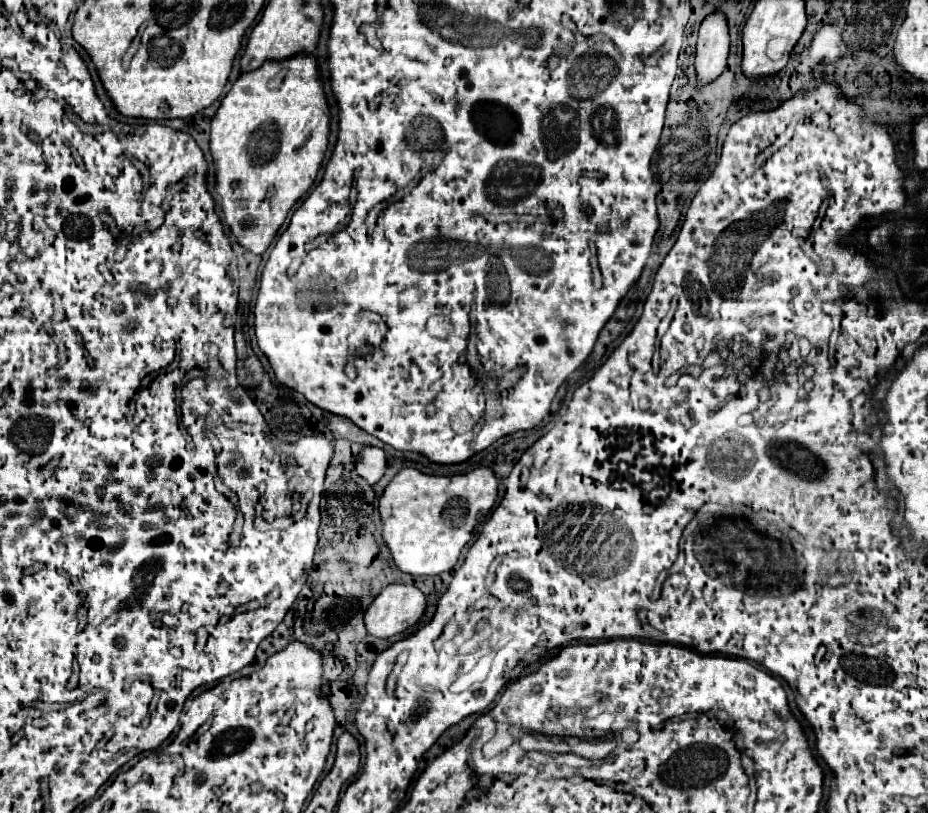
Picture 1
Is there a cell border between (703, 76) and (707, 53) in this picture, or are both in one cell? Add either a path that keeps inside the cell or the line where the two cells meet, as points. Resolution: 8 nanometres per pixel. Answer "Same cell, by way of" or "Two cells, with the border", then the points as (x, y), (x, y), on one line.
Same cell, by way of (704, 65)

